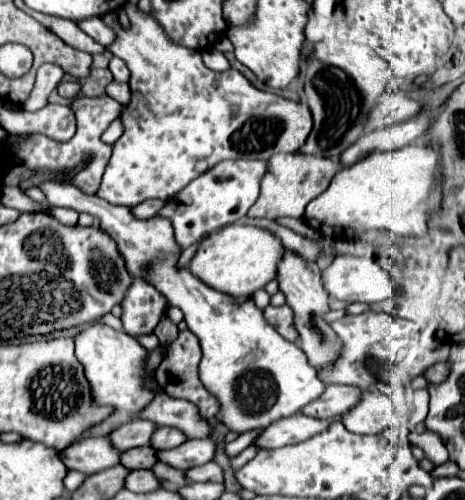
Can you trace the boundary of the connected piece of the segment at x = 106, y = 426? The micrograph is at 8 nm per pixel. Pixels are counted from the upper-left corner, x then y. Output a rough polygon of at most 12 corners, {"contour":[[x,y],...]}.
{"contour":[[101,321],[75,355],[93,399],[115,413],[83,437],[109,435],[151,399],[147,349]]}

